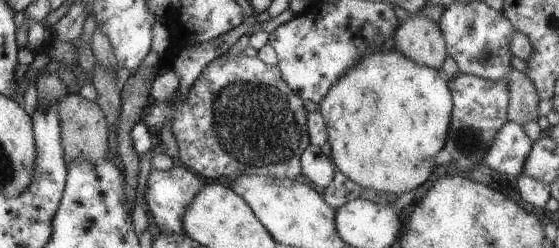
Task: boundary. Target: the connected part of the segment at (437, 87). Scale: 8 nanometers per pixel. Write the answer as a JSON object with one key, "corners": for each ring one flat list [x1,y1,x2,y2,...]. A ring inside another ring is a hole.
{"corners":[[396,49,382,50,372,53,365,59,361,59,355,65,349,68,344,77,341,77,334,86,328,91,328,94,319,102,319,111,324,117,327,128,327,141,330,143,332,162,336,165,338,171,347,176,352,182,359,184,365,189,380,191,383,193,392,193,395,196,402,192,410,192,422,186,428,176,434,171,434,159,436,154,444,148,448,138,448,128,450,128,451,112,453,109,453,98,447,81,445,81,436,69,416,64,413,60,405,57]]}

